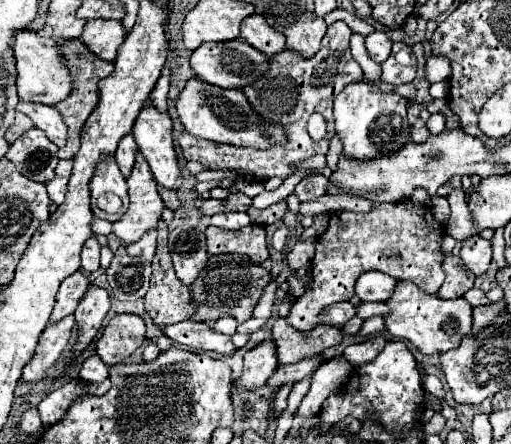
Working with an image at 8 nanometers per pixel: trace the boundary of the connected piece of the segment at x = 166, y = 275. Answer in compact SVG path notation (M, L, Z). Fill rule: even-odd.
M161 220L157 224L157 230L159 230L159 236L157 236L157 252L153 256L153 276L151 276L151 288L149 292L145 294L145 310L147 314L151 316L153 324L157 324L161 330L167 328L169 324L175 324L175 322L183 322L187 318L191 318L197 310L197 302L193 300L191 296L191 288L185 286L183 282L177 280L175 276L175 270L173 270L173 262L171 262L171 254L169 254L169 248L167 248L167 224Z

